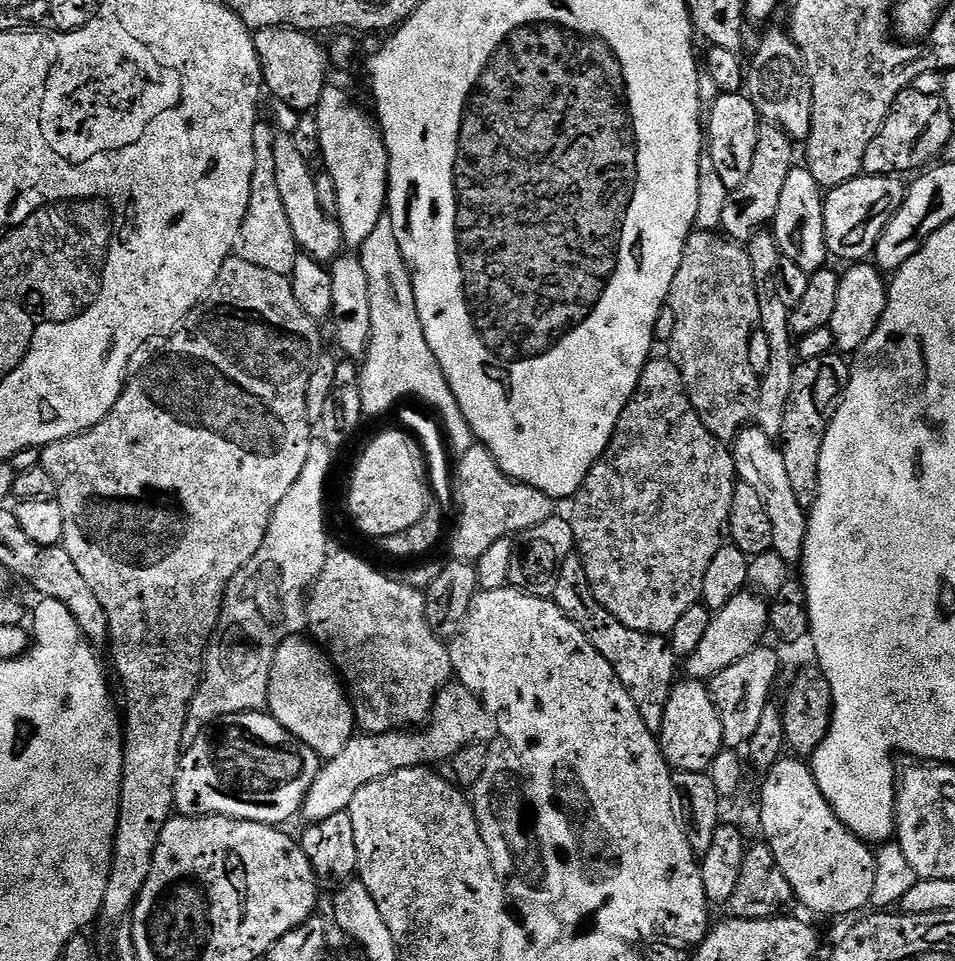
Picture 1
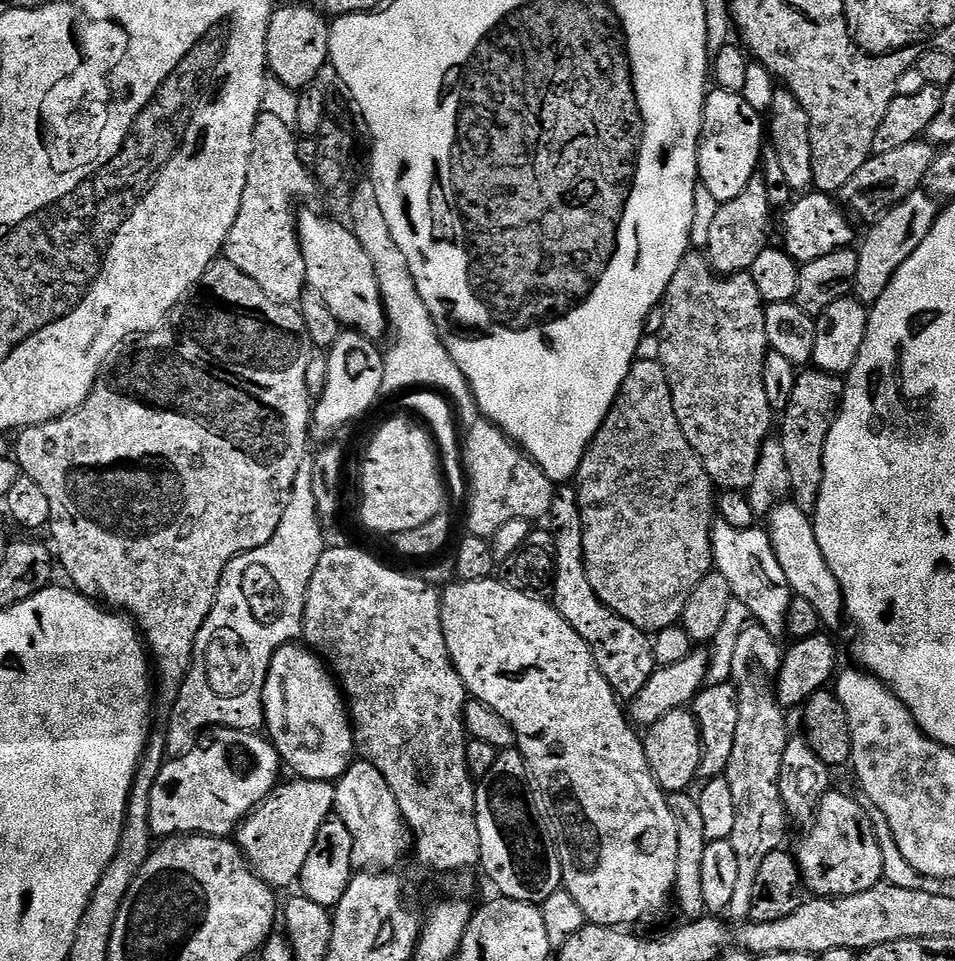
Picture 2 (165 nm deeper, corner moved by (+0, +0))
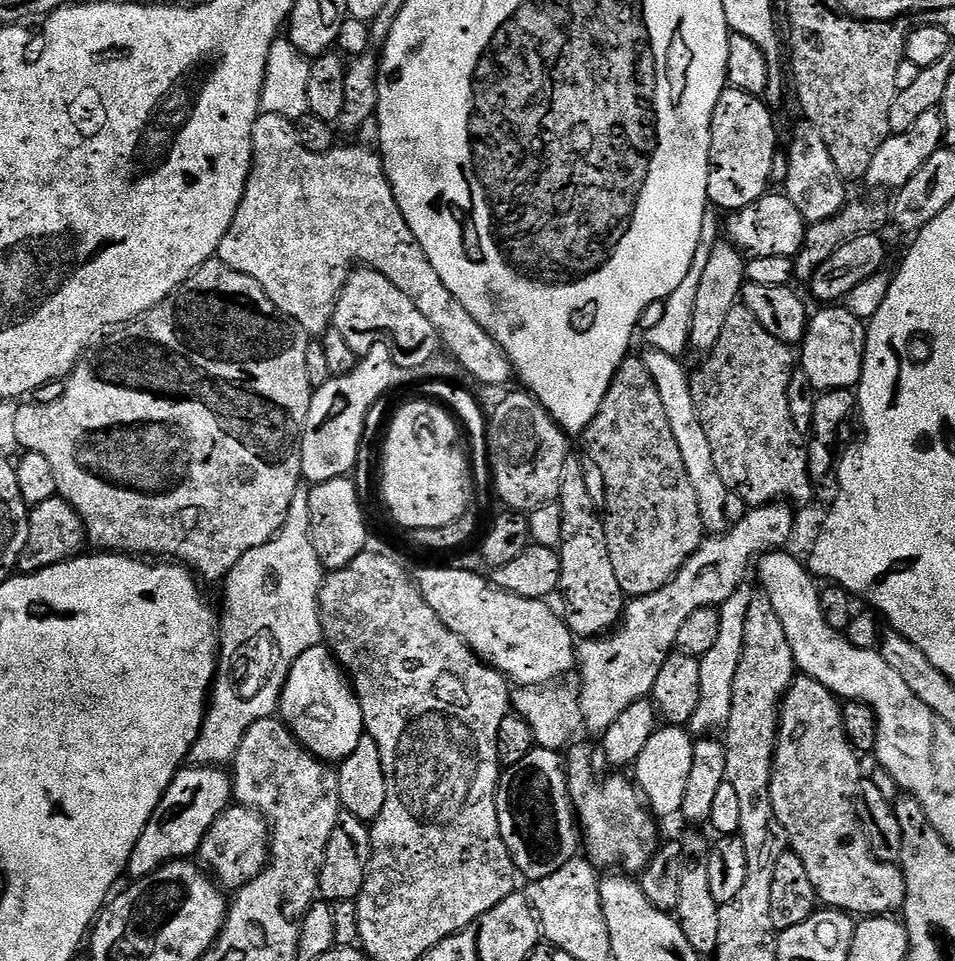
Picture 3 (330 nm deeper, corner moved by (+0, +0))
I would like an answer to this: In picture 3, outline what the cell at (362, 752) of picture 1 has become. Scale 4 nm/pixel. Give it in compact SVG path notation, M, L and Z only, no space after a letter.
M233 803L217 818L214 826L210 826L208 833L202 838L198 860L201 865L210 869L211 875L221 885L236 890L245 882L254 879L268 865L269 851L269 821L252 808Z

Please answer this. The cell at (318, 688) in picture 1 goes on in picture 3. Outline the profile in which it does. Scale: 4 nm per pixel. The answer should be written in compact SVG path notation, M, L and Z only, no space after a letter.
M327 646L306 650L306 654L294 662L284 689L280 691L278 716L306 751L325 762L343 762L350 758L350 754L358 750L358 742L366 735L356 689Z

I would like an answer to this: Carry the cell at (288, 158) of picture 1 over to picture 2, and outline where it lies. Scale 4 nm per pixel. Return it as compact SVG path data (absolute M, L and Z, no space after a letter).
M301 211L298 216L300 244L308 267L308 284L330 306L341 325L380 338L389 327L384 298L374 262L347 223L335 224L320 212Z

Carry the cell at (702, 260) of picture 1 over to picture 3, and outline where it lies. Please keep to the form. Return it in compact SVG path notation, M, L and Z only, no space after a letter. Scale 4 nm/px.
M737 306L730 310L730 318L726 318L726 327L722 330L722 338L718 338L714 350L707 353L705 360L708 361L697 372L693 371L691 373L694 406L697 407L702 426L705 427L706 435L710 440L710 447L714 454L714 463L718 468L718 475L722 478L722 482L726 482L729 492L738 494L738 498L742 498L750 506L774 504L783 500L791 502L796 506L810 503L814 481L808 469L808 450L805 447L806 436L805 433L798 430L798 426L794 426L794 418L790 418L788 387L794 371L793 349L778 338L774 338L774 334L770 334L770 330L766 330L766 326L762 326L762 322L758 322L758 318L754 318L754 314L750 314L748 308Z

